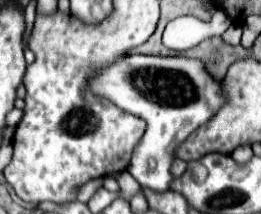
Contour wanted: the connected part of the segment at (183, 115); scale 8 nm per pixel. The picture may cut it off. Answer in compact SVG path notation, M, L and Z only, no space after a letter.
M128 55L114 63L112 67L102 69L92 81L90 81L90 91L106 97L120 109L142 117L146 121L146 135L140 139L132 153L132 161L128 165L128 173L142 185L152 189L154 193L164 193L170 189L170 183L174 181L174 175L170 171L172 161L176 159L176 149L186 141L190 133L194 133L198 127L208 123L220 107L228 101L224 93L224 79L216 79L204 65L204 61L190 59L190 57L160 57L160 55Z

